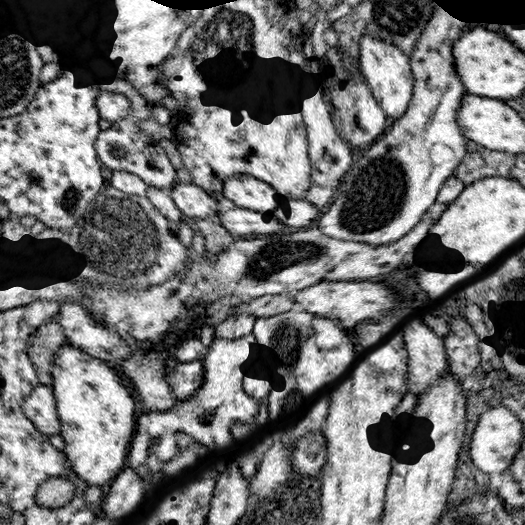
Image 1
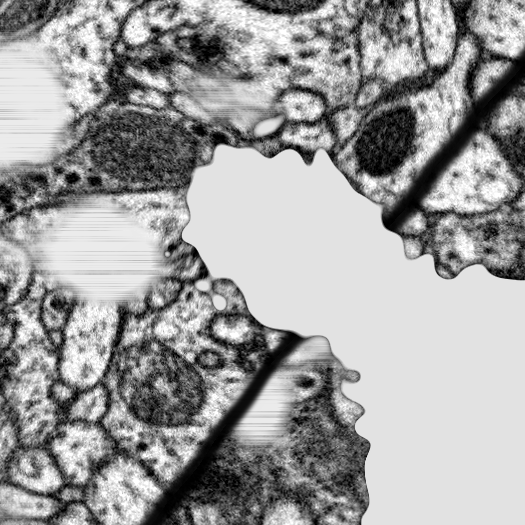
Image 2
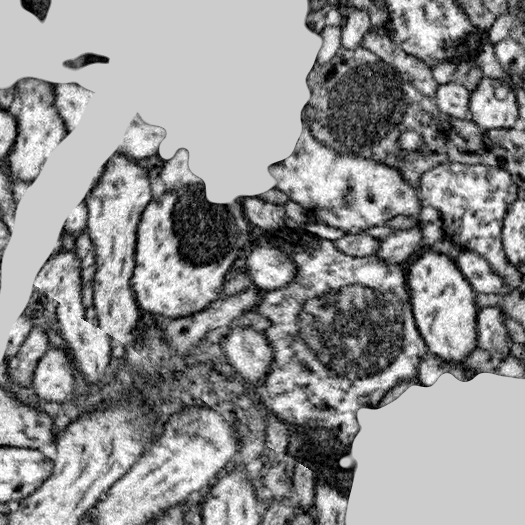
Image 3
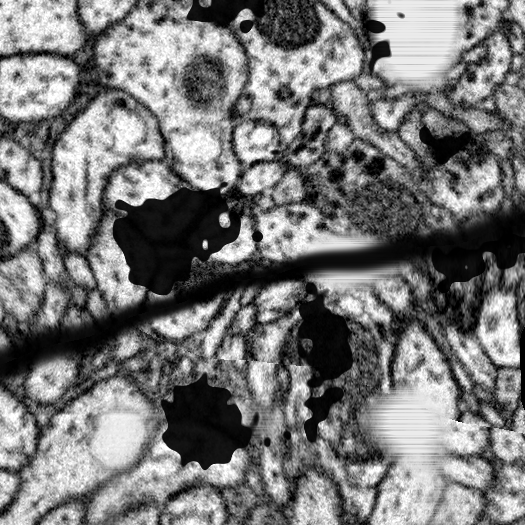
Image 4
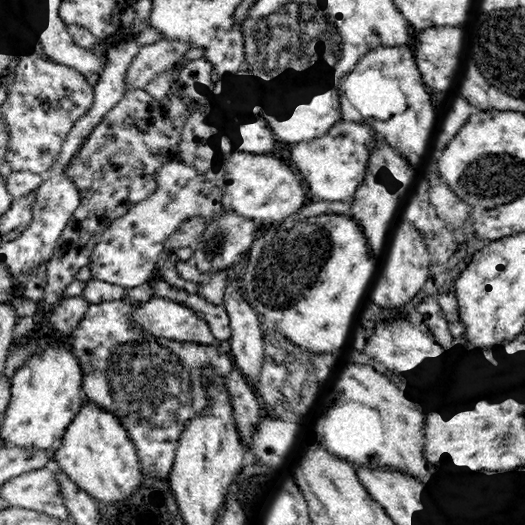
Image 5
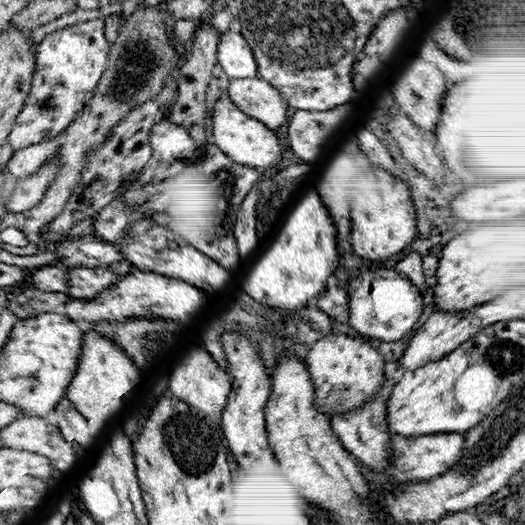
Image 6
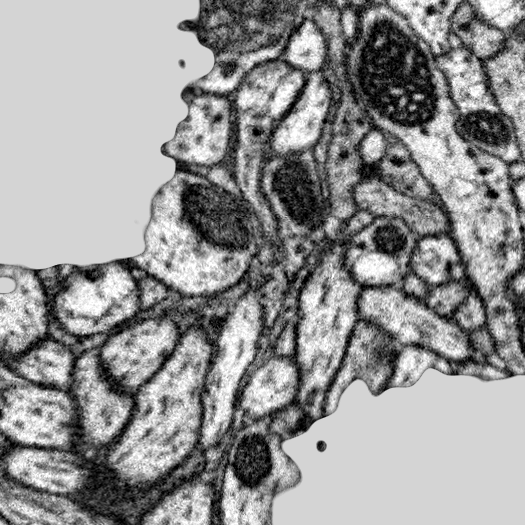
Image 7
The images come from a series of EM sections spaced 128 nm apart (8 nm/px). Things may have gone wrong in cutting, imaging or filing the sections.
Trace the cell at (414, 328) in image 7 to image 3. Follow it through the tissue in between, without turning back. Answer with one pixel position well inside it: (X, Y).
(271, 266)

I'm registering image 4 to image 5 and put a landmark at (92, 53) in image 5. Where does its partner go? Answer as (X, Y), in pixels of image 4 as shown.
(402, 93)

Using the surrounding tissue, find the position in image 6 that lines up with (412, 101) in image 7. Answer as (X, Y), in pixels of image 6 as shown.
(126, 85)

